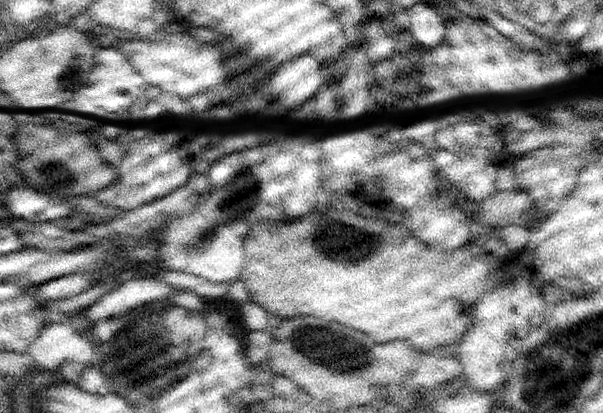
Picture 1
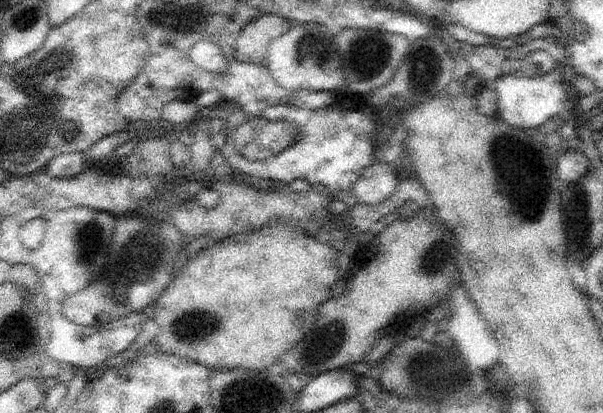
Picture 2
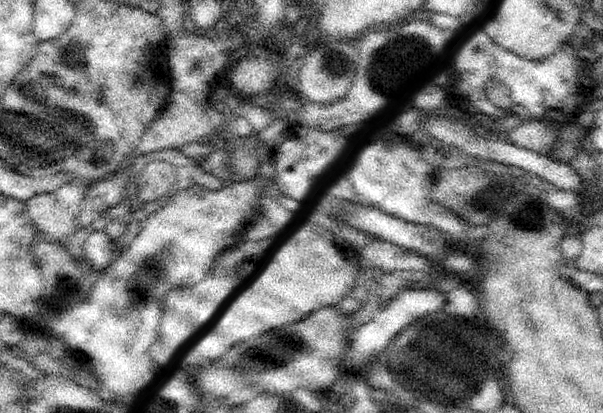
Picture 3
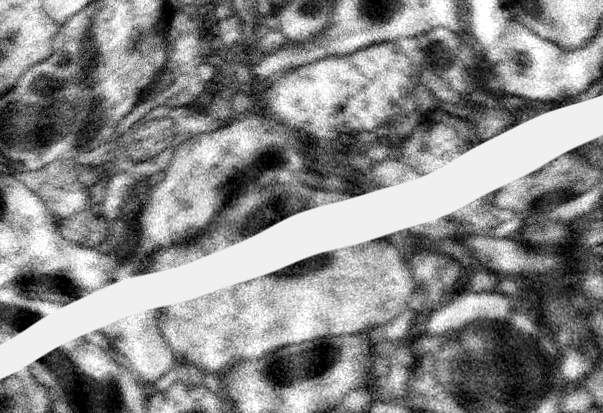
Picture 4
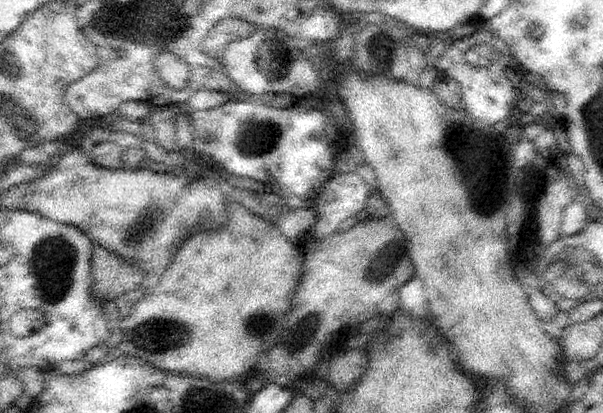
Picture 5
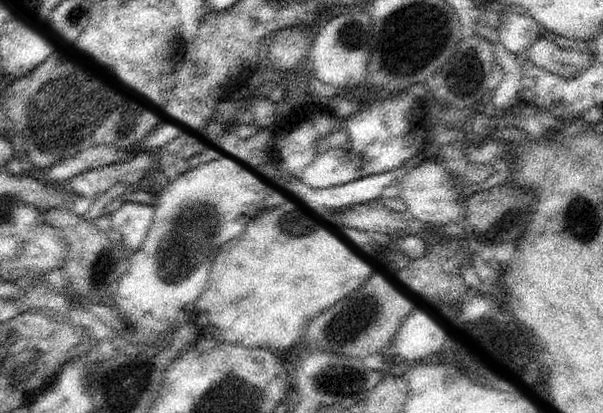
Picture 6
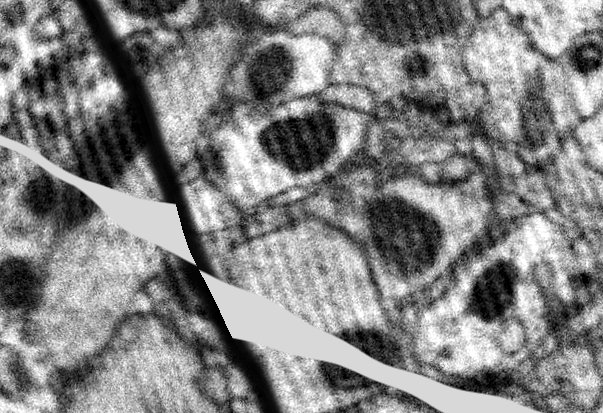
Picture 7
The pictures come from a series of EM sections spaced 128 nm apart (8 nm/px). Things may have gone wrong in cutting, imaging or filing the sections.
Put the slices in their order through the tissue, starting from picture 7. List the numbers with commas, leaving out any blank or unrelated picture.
7, 5, 2, 6, 3, 4, 1

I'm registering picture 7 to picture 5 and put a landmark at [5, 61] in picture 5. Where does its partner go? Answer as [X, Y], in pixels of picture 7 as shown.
[536, 73]

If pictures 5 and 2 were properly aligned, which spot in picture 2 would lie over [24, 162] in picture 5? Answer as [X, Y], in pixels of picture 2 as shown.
[54, 161]

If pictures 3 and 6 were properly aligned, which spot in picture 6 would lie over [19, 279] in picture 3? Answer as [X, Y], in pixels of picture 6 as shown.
[74, 248]

